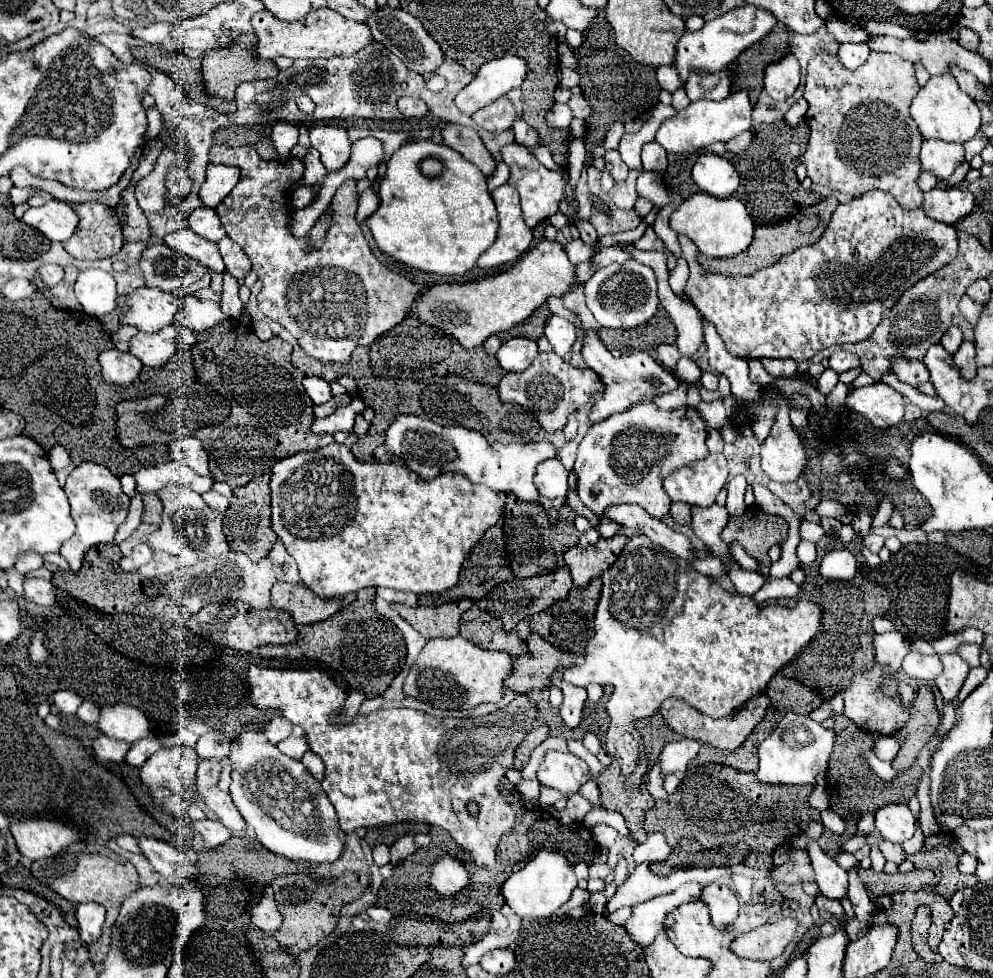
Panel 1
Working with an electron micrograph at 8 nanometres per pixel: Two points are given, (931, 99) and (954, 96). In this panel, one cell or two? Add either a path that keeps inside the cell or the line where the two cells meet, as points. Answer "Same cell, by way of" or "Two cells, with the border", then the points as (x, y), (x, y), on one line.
Same cell, by way of (953, 92)

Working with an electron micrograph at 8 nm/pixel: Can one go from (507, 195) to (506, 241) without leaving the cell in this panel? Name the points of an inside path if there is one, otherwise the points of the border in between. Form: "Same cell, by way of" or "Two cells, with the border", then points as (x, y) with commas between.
Same cell, by way of (509, 217)

